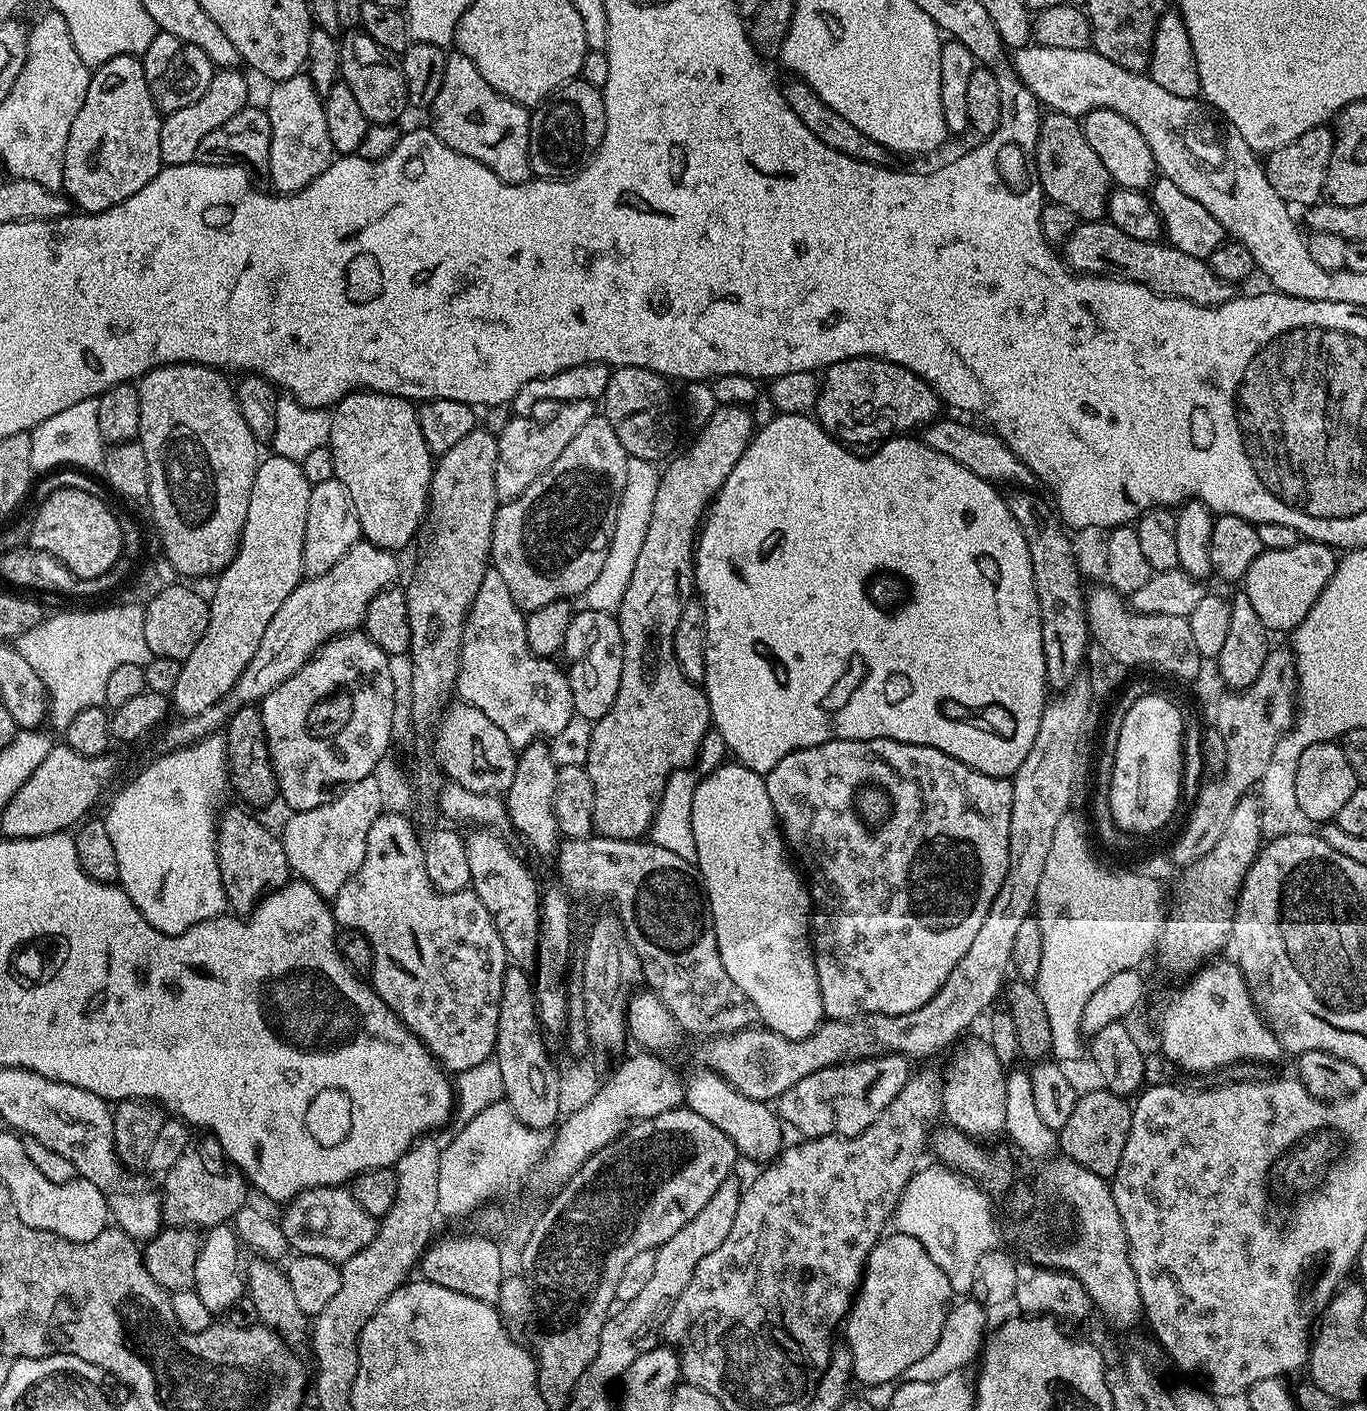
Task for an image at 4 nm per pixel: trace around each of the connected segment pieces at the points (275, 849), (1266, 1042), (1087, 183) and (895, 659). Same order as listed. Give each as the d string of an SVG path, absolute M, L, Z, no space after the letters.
M228 808L225 812L223 809L219 813L216 821L216 857L227 907L235 915L247 918L265 896L289 883L290 869L283 839L277 833L275 836L266 825L259 824L251 816L251 811L240 808Z
M1216 958L1205 963L1189 980L1192 981L1185 988L1180 988L1173 996L1165 998L1164 1005L1156 1016L1156 1028L1160 1031L1158 1048L1171 1065L1184 1072L1216 1072L1219 1068L1228 1068L1231 1064L1242 1063L1243 1060L1272 1064L1279 1056L1285 1055L1280 1039L1271 1032L1268 1023L1256 1009L1240 967L1231 959Z
M1049 111L1040 121L1036 143L1036 173L1045 197L1060 208L1074 212L1084 222L1101 220L1107 215L1111 176L1102 158L1091 149L1081 121L1074 116Z
M787 414L773 415L773 420L764 429L757 431L748 443L748 449L738 458L738 466L730 470L730 478L718 490L708 506L704 522L696 538L696 550L694 553L694 588L698 593L698 599L704 605L704 643L706 654L704 655L704 679L702 687L708 695L708 705L712 715L712 728L720 733L724 740L724 747L729 753L732 752L739 763L746 765L750 770L766 774L786 758L786 754L797 752L810 746L825 744L831 740L897 740L903 744L921 744L942 750L950 758L970 766L987 776L1003 776L1011 778L1015 776L1018 766L1030 754L1030 746L1034 746L1034 737L1038 734L1038 722L1042 722L1042 714L1046 703L1046 658L1042 654L1042 622L1038 610L1038 594L1034 590L1034 570L1030 562L1030 550L1026 550L1026 538L1008 509L1008 501L1002 495L999 496L997 485L978 478L966 466L958 466L954 458L946 458L946 454L938 454L923 439L908 440L907 435L900 434L895 438L889 438L875 449L873 456L855 456L855 451L849 450L836 437L831 436L811 415L790 416Z

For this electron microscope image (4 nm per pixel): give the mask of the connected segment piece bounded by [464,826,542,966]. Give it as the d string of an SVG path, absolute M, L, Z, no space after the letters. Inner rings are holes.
M479 826L471 829L472 833L464 836L466 846L466 858L470 861L470 878L472 879L470 888L482 898L482 906L490 910L490 918L498 930L498 934L504 943L504 949L508 951L509 957L517 965L524 966L533 959L536 952L536 943L540 934L540 902L542 894L536 890L536 882L532 878L532 872L512 853L512 848L499 835L499 831L482 828Z

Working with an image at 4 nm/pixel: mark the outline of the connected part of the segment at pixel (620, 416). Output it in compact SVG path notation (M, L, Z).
M617 367L612 372L602 397L602 416L608 421L614 434L618 434L618 442L622 442L631 459L660 462L660 459L663 461L673 455L672 447L676 444L676 408L672 405L672 392L668 389L668 384L669 381L665 377L645 368Z

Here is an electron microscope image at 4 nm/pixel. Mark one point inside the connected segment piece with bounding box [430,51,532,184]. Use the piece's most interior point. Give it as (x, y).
(468, 115)

